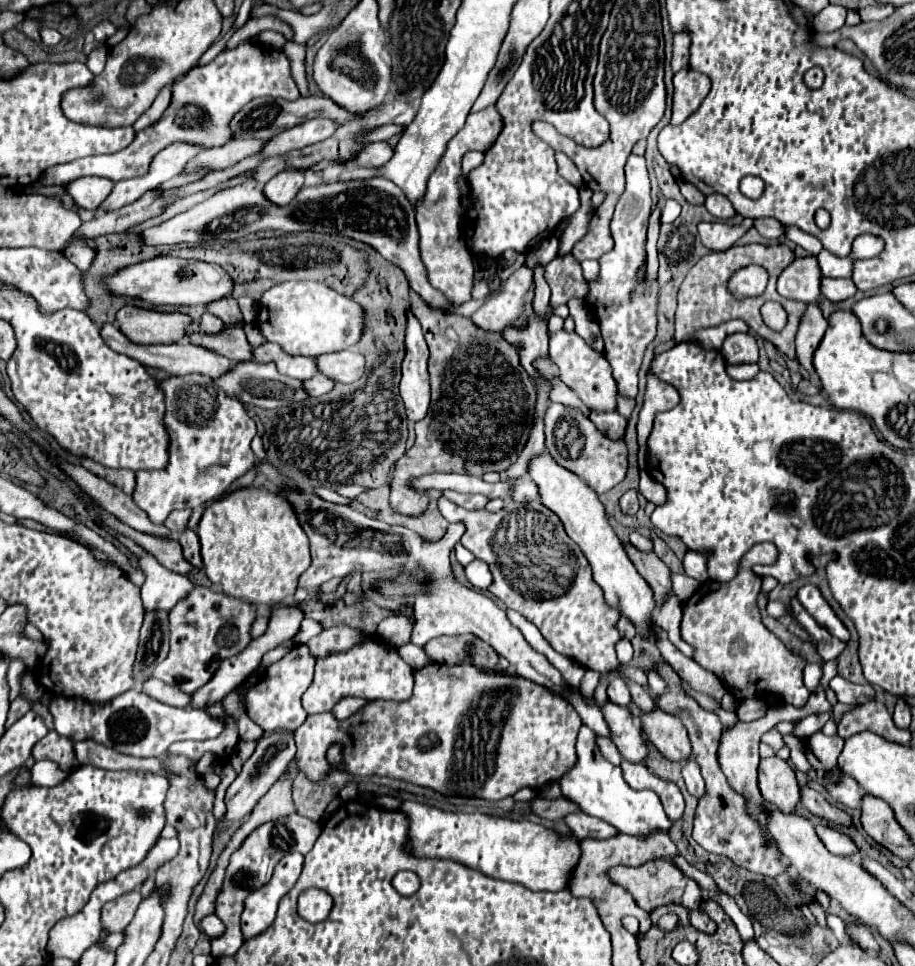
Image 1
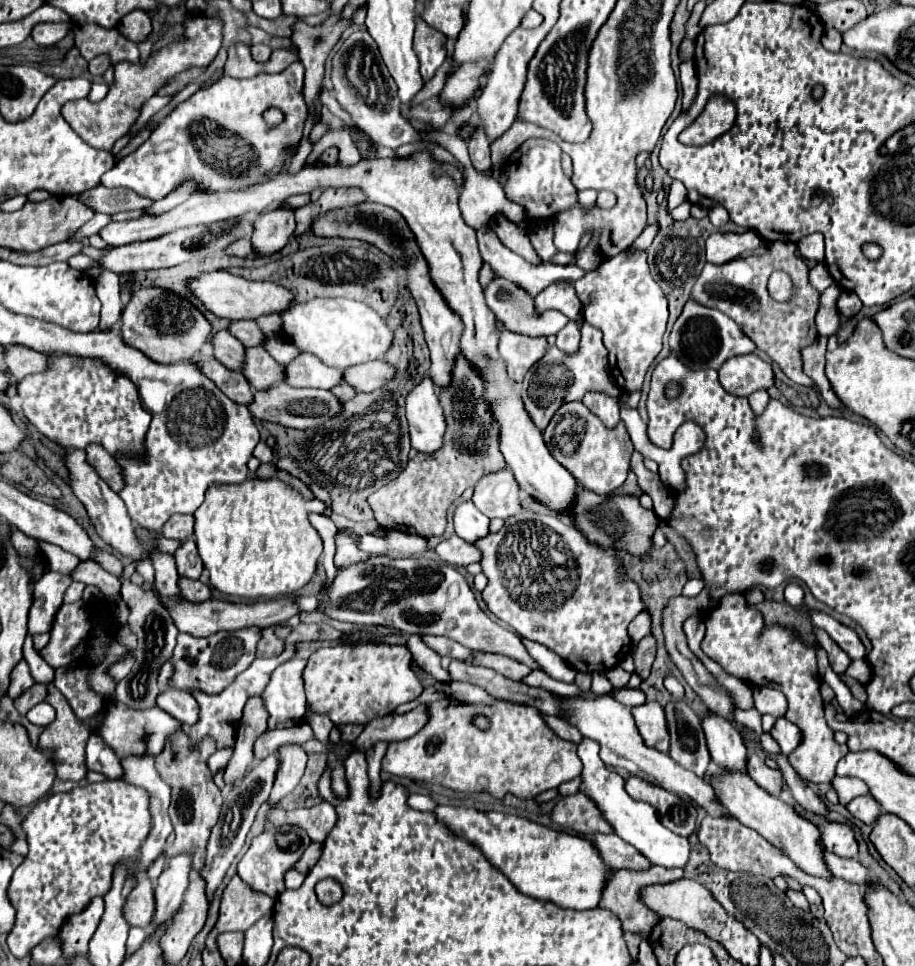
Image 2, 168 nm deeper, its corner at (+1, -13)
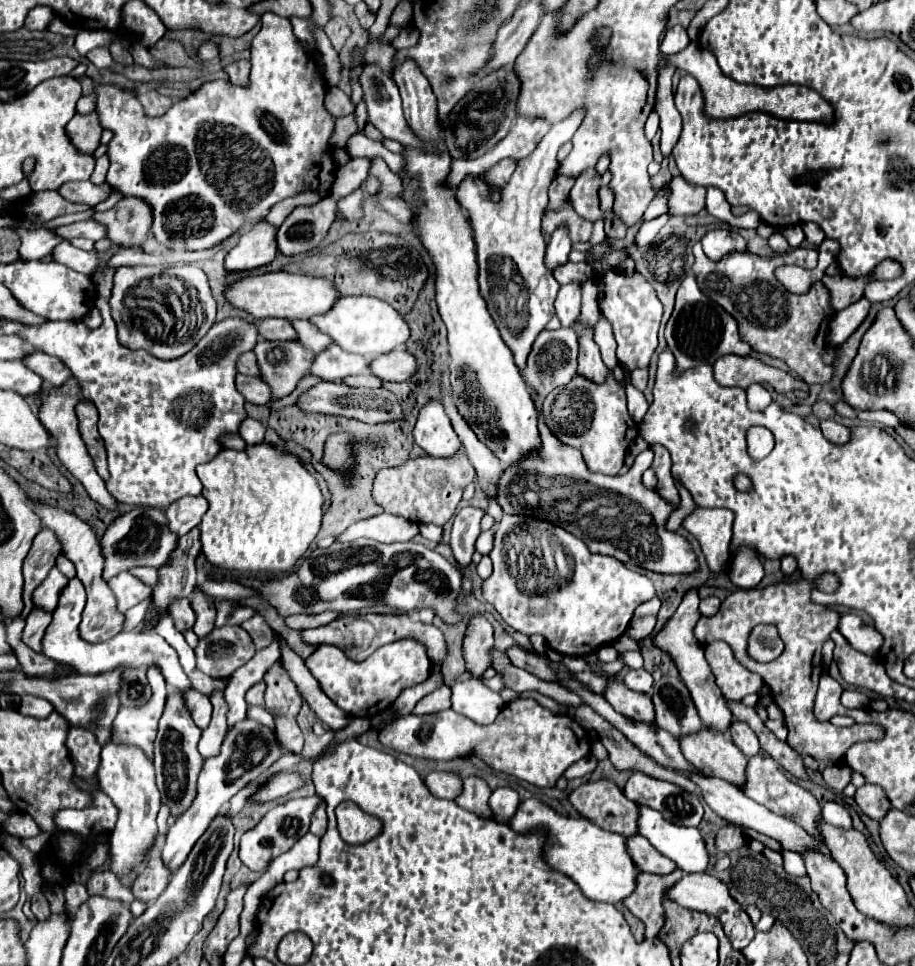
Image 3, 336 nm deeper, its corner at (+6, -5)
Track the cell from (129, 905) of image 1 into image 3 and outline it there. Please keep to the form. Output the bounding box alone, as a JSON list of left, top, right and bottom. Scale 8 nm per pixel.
[131,853,171,903]

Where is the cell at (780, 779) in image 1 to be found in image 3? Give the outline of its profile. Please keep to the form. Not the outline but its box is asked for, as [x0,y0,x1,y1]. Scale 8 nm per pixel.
[729,719,759,757]

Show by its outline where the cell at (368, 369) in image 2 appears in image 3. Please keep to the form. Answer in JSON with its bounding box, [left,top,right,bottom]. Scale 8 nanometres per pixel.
[369,349,417,381]

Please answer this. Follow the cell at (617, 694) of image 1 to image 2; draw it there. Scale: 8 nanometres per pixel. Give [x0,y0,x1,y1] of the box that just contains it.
[614,689,644,707]

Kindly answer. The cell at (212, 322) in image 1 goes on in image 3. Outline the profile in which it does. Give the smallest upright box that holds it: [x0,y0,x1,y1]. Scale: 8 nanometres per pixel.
[237,351,261,377]

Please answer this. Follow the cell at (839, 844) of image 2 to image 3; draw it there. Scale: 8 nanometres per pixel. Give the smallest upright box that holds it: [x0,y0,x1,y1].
[821,801,851,827]

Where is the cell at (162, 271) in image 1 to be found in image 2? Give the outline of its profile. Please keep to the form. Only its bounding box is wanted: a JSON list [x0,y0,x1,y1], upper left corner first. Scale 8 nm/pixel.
[188,271,292,321]

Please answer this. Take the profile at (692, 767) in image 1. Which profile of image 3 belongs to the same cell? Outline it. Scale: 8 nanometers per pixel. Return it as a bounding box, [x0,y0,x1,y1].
[653,675,701,739]

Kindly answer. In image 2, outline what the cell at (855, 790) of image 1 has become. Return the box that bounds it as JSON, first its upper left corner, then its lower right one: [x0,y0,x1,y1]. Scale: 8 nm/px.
[846,795,882,825]

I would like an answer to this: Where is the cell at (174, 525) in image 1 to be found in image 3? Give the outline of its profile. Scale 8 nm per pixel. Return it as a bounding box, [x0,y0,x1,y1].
[167,495,209,537]

